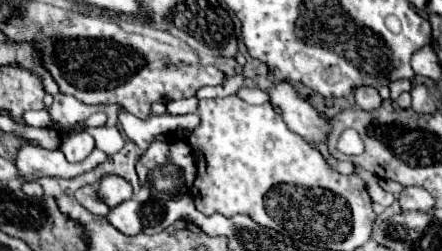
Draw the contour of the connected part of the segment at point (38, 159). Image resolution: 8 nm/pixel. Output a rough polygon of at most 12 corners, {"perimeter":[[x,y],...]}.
{"perimeter":[[19,149],[17,169],[29,179],[73,179],[107,159],[99,149],[69,163],[59,149]]}

